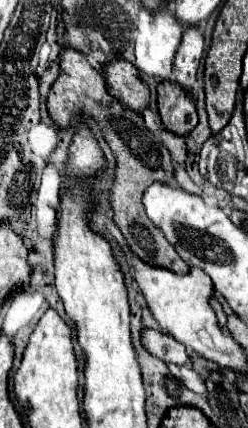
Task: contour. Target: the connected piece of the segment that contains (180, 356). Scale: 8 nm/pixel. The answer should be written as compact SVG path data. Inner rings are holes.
M143 329L141 331L141 343L149 353L153 353L155 357L161 357L165 363L185 365L189 361L185 345L175 341L169 333L155 331L155 329Z

